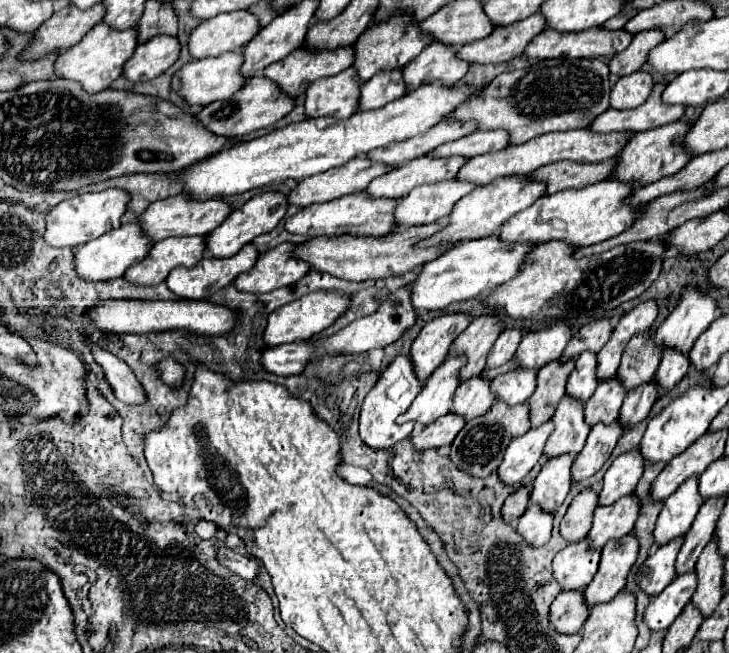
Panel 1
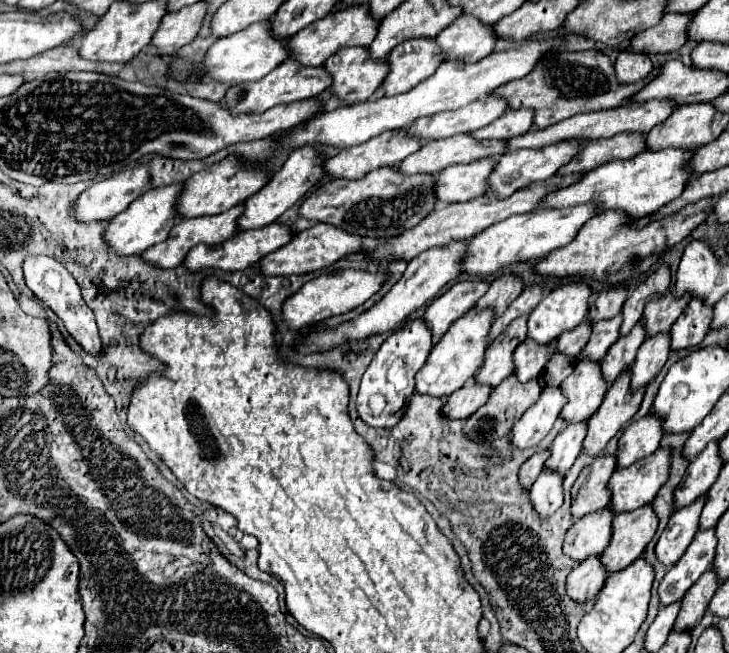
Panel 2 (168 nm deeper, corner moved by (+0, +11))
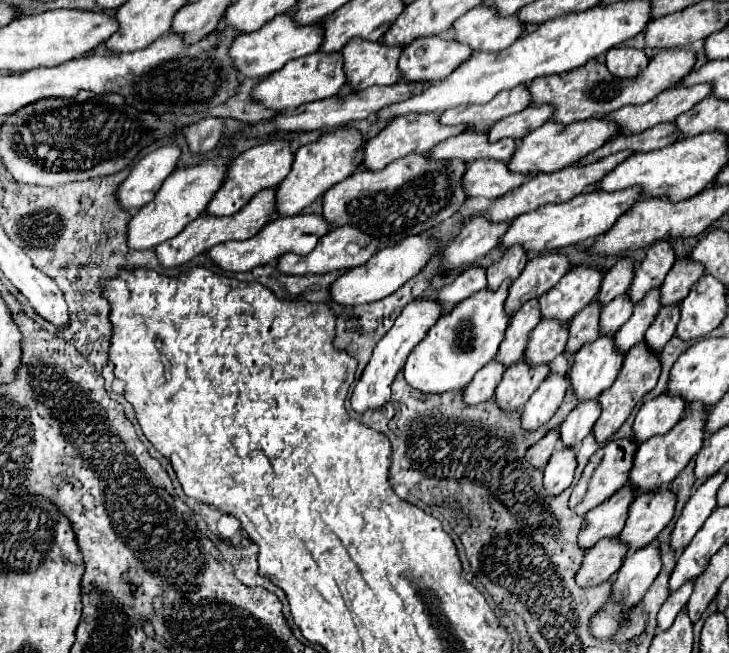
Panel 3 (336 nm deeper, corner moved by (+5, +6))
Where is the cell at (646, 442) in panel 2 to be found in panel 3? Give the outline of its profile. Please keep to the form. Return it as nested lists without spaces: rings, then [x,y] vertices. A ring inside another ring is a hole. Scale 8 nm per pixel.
[[[662,392],[660,396],[646,400],[634,420],[634,438],[644,442],[652,436],[668,432],[684,414],[686,400],[682,396],[670,396]]]

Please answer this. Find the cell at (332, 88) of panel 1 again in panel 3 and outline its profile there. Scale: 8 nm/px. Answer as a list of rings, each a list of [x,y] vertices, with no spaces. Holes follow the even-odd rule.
[[[352,38],[342,50],[348,84],[352,84],[354,90],[364,90],[376,84],[394,84],[402,78],[398,70],[398,56],[402,50],[402,46]]]

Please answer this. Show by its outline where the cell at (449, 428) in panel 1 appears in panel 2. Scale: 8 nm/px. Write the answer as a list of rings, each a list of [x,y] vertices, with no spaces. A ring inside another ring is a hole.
[[[471,381],[449,395],[447,403],[441,409],[441,415],[449,419],[467,419],[487,401],[489,393],[491,389],[487,385],[477,385]]]

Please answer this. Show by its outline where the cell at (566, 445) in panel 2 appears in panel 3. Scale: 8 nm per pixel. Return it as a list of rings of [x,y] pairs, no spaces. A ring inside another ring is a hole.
[[[582,400],[568,418],[560,424],[560,442],[564,446],[578,446],[586,438],[600,416],[600,404],[596,400]]]

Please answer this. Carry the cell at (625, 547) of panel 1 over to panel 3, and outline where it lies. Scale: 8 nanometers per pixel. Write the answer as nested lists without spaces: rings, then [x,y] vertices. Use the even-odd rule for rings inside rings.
[[[670,488],[654,492],[642,492],[630,506],[630,514],[620,540],[630,548],[642,548],[650,544],[658,532],[662,532],[674,516],[676,494]]]

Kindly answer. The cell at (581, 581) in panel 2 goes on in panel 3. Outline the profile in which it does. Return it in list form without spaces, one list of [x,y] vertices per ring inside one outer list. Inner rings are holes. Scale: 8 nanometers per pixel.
[[[620,536],[600,540],[584,556],[582,568],[576,574],[578,586],[596,586],[600,582],[610,580],[610,576],[620,570],[628,550],[630,548],[620,540]]]

